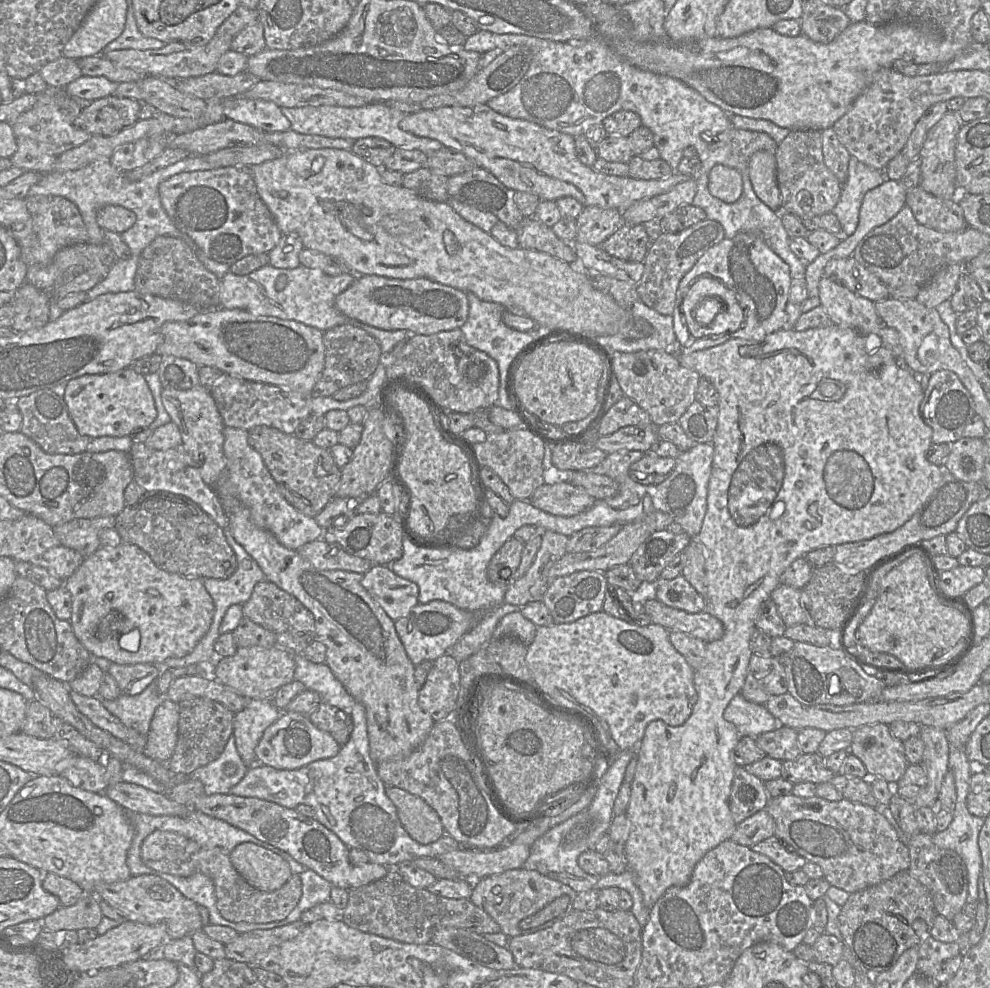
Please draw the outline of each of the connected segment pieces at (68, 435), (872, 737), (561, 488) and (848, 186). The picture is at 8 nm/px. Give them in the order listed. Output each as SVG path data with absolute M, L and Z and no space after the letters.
M43 388L18 398L15 403L23 417L20 431L34 440L45 452L79 454L87 451L91 438L78 431L69 415L64 396L56 394L50 388Z
M882 723L854 729L849 753L861 760L870 778L881 778L891 785L897 784L910 765L904 753L903 742L892 735L888 725Z
M557 468L544 469L544 484L538 487L529 498L529 503L534 507L555 516L570 517L582 513L592 507L596 500L585 489L567 482L553 481L552 472L558 472Z
M850 157L847 181L842 185L840 199L831 212L841 224L843 237L849 237L856 231L865 194L886 180L889 179L885 170L873 169Z

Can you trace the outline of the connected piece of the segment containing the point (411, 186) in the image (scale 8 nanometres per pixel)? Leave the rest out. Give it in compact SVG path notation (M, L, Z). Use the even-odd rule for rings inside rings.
M427 166L405 174L402 186L417 195L436 202L449 202L448 177L433 172Z

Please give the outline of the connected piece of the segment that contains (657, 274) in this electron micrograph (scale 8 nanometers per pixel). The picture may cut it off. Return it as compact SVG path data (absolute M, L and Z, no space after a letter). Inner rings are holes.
M707 218L678 233L660 233L644 260L644 272L637 284L639 299L662 315L672 315L681 279L709 248L724 238L723 226Z

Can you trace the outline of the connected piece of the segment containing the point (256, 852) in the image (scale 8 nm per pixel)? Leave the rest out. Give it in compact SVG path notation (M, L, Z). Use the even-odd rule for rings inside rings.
M251 842L237 845L230 852L229 858L233 867L247 883L263 892L279 889L292 875L286 860Z

